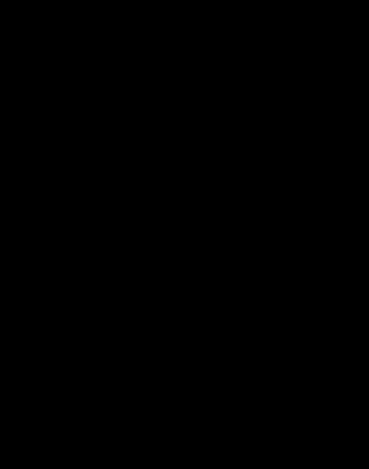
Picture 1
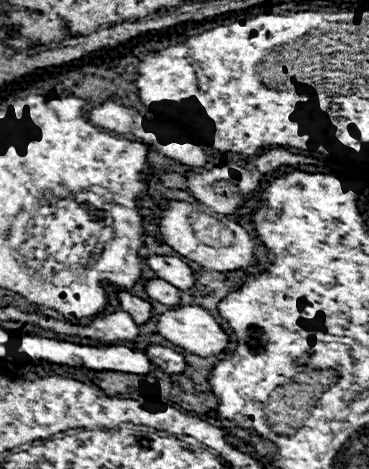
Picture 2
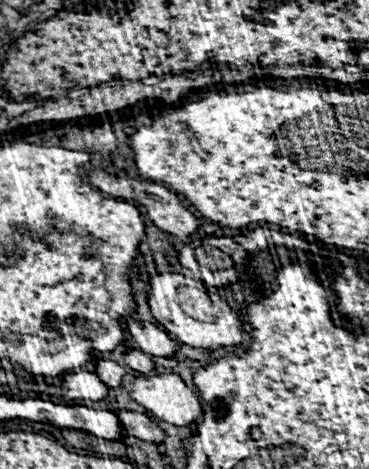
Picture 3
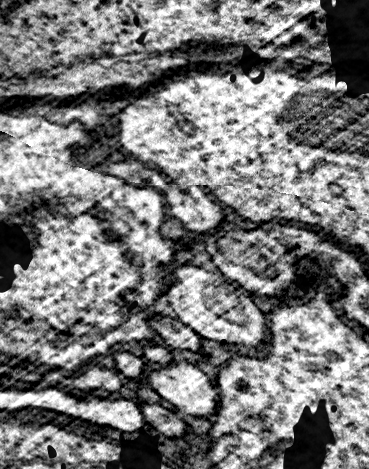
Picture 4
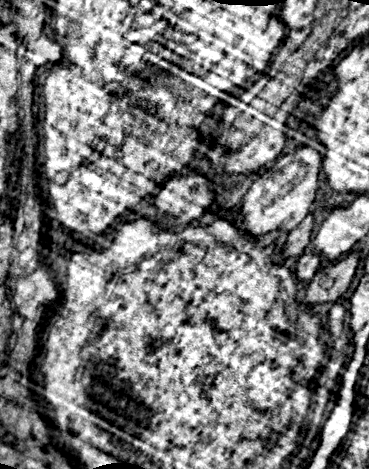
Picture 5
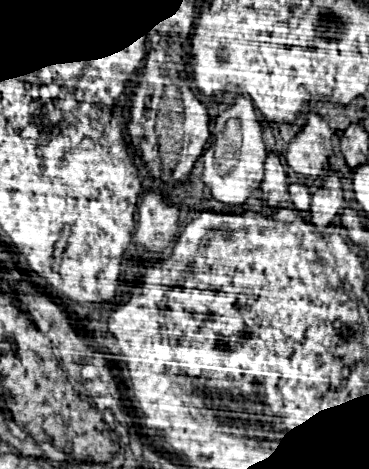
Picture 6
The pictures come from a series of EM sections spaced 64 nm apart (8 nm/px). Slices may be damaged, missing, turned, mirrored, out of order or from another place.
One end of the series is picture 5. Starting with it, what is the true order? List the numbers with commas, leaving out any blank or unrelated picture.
5, 6, 4, 3, 2

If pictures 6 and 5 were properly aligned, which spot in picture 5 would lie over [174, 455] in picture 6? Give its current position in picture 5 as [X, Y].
[45, 406]

